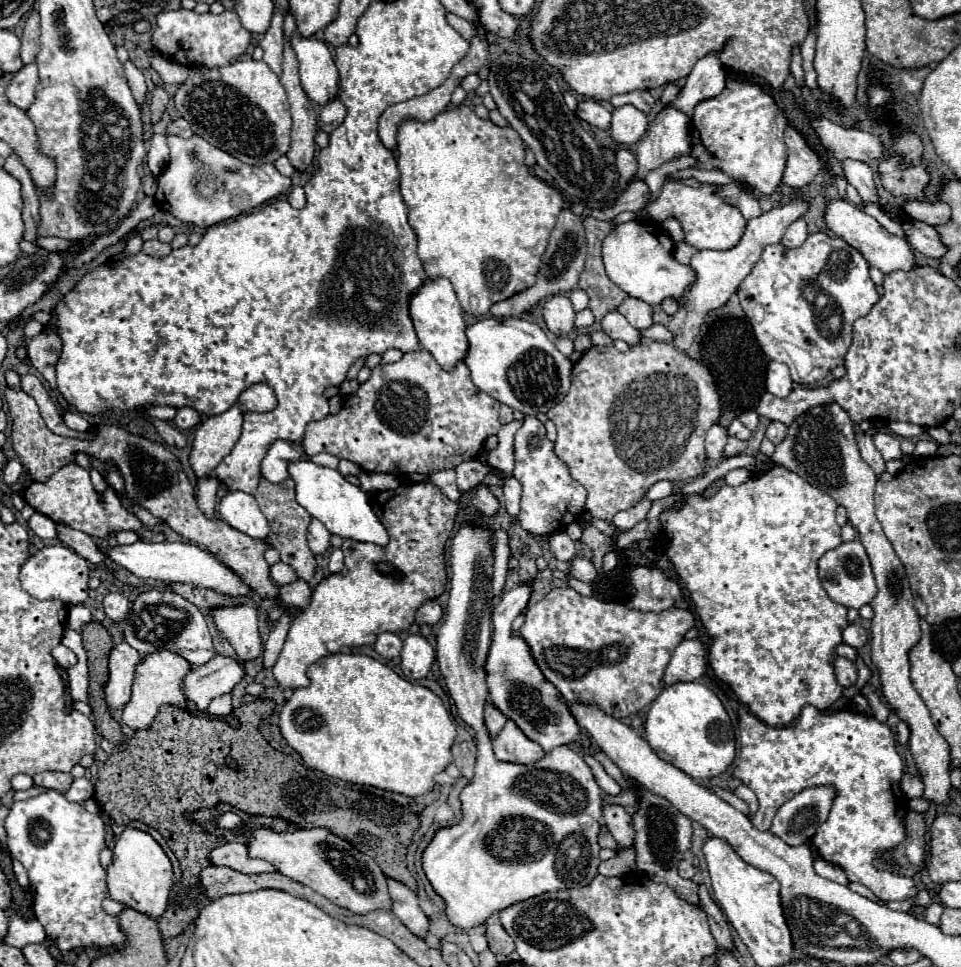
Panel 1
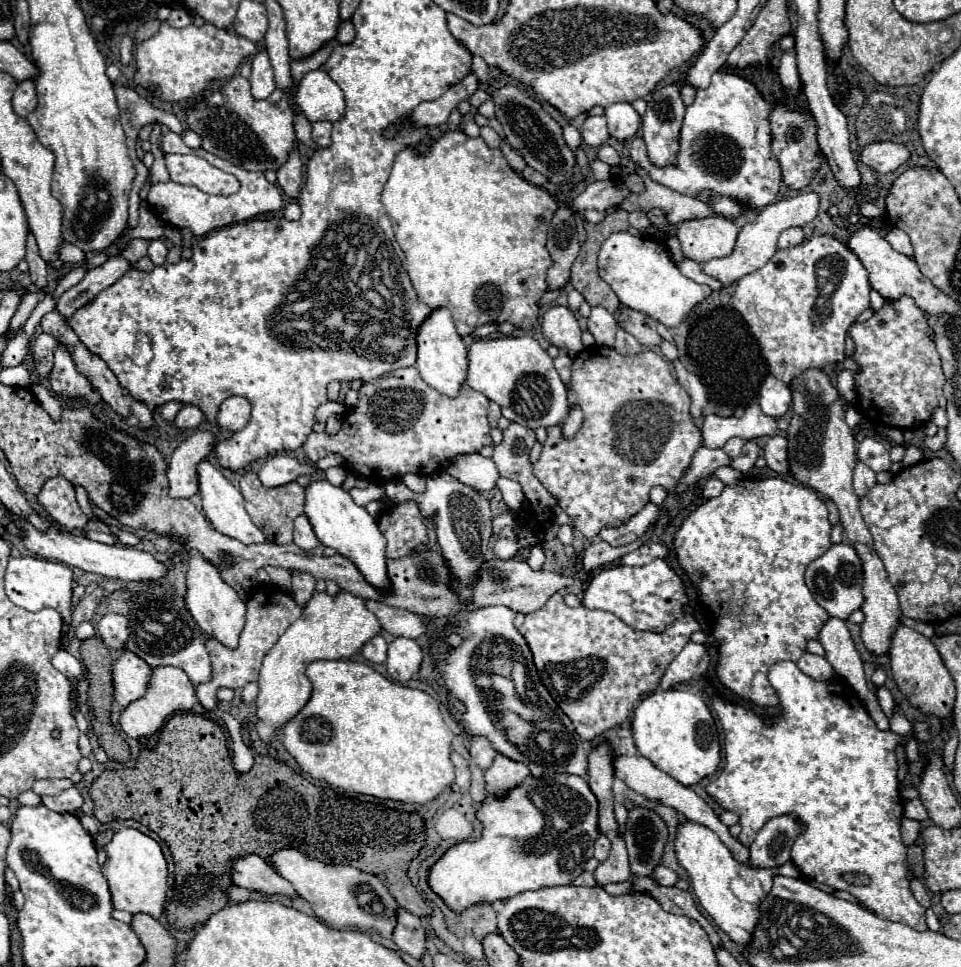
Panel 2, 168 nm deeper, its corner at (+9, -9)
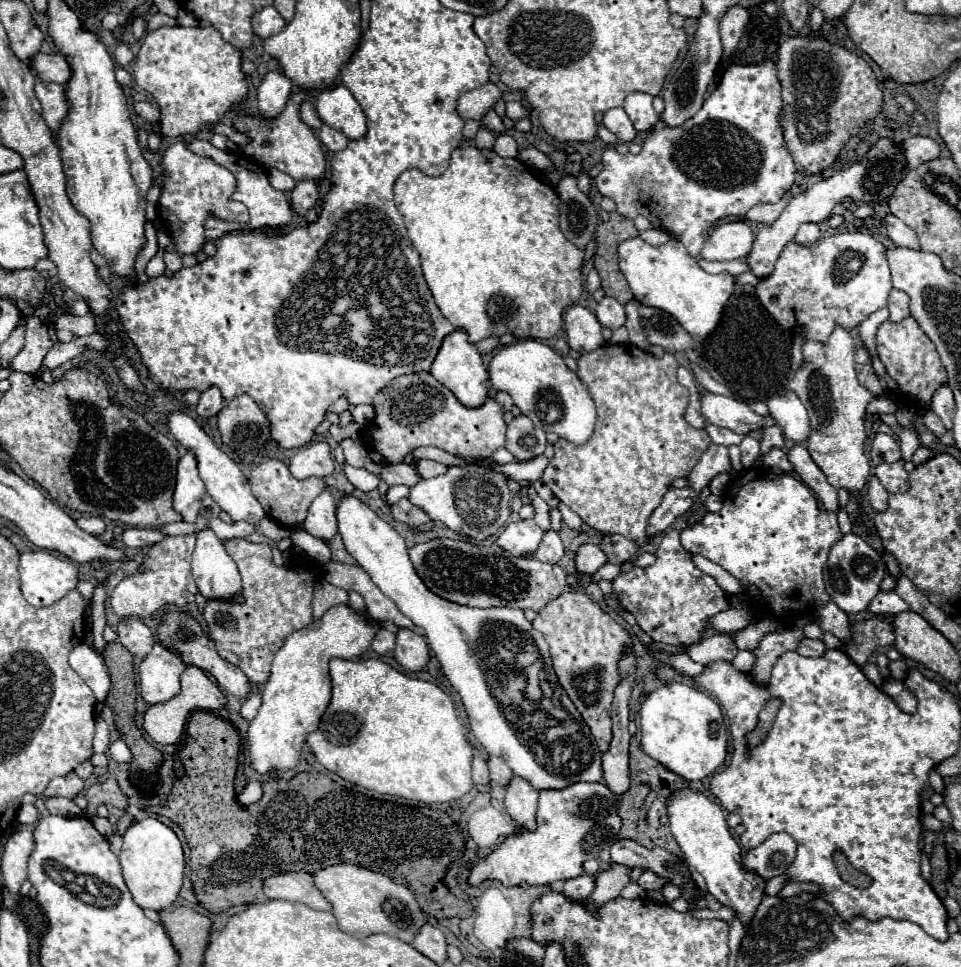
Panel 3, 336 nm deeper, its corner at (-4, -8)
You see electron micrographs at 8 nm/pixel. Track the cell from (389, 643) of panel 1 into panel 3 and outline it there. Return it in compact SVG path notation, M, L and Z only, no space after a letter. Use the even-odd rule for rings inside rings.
M380 628L372 640L372 650L378 654L388 654L394 650L394 644L396 644L396 634Z

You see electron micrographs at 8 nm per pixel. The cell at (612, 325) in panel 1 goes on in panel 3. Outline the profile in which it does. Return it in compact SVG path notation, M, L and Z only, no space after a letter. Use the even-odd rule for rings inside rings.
M604 296L598 306L596 306L596 318L602 326L610 328L610 330L616 330L620 328L624 322L626 322L626 316L624 316L624 306L618 304L614 298L610 296Z

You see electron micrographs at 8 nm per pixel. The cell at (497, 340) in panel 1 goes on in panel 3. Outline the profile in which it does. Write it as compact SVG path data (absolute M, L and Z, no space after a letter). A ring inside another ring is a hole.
M520 340L504 346L492 356L490 382L494 390L504 390L536 428L554 432L570 444L582 446L590 440L596 422L596 406L586 384L572 372L562 356L538 340Z

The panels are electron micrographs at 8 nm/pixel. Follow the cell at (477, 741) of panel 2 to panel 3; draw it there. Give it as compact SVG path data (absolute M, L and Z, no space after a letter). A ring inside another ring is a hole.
M490 756L488 758L488 768L490 768L490 778L492 782L500 784L500 786L508 786L508 782L514 778L514 772L508 768L508 764L498 758L498 756Z

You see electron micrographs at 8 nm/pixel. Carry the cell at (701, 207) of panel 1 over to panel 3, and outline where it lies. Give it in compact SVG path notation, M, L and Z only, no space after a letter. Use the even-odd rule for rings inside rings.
M742 220L724 222L710 232L700 256L712 262L740 260L750 254L752 244L754 244L754 232L746 222Z

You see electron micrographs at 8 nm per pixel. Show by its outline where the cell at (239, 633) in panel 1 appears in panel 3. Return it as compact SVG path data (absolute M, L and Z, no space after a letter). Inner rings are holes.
M210 530L196 532L196 548L192 552L192 576L206 600L230 600L240 596L242 582L238 568L224 548L224 542Z

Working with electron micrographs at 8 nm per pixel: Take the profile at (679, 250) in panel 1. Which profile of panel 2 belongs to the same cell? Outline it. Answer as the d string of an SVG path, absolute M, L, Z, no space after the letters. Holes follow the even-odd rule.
M683 259L683 261L677 263L677 267L679 267L679 271L681 271L685 277L693 279L695 283L709 285L713 291L719 291L719 289L721 289L721 285L717 285L717 281L713 281L713 277L709 277L709 275L705 275L705 273L701 271L699 263L695 263L695 261L691 261L691 259Z

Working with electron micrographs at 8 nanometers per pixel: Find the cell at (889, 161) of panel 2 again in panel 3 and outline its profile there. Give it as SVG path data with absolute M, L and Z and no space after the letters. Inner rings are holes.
M914 136L902 142L902 148L906 152L908 168L916 168L928 160L934 160L940 156L940 144L926 136Z

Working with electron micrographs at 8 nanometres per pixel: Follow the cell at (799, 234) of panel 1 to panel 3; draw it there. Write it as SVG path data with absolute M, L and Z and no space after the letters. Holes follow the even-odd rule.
M802 224L798 228L798 234L796 234L796 242L798 244L812 244L820 238L820 230L818 230L818 224Z

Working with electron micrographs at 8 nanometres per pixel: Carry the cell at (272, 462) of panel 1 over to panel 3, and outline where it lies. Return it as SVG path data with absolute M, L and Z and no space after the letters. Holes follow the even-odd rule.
M314 440L296 450L290 460L290 472L294 478L304 480L310 476L330 476L334 472L334 460L330 454L330 444L324 440Z

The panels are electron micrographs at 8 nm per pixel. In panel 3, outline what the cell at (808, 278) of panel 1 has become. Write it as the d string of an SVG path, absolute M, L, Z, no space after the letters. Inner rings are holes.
M862 232L834 234L814 242L812 246L790 242L784 246L780 258L776 260L774 272L756 286L756 296L782 328L794 330L794 334L802 334L810 340L826 340L826 336L830 336L834 330L834 324L842 324L842 328L852 330L872 312L886 306L888 294L892 290L886 250L888 248L880 240Z

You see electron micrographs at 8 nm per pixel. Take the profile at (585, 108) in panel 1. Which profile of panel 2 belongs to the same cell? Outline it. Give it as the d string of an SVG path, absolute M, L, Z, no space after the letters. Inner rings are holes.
M589 115L583 123L583 141L591 147L601 147L607 139L609 139L609 133L607 133L607 123L605 123L605 117L593 117Z

